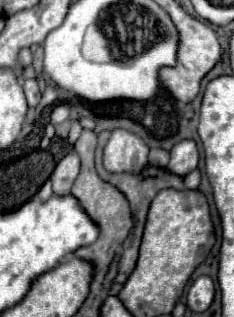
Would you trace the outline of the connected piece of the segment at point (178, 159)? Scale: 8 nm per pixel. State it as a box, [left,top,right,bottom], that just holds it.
[168,140,198,176]

